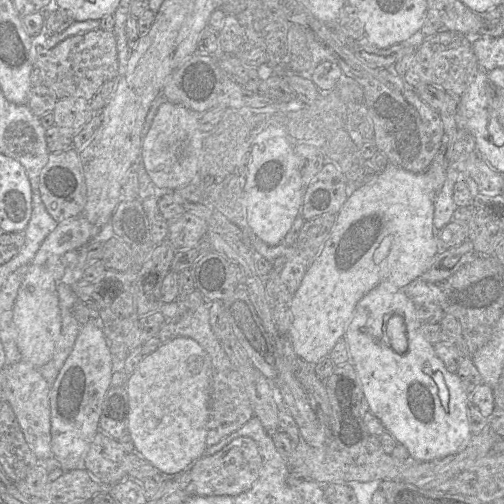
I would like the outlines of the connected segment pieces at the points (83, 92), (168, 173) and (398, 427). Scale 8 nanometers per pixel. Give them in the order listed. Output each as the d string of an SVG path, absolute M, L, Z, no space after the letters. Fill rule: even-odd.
M95 29L84 34L68 37L51 49L36 45L34 49L34 67L38 67L44 85L53 92L57 100L67 97L79 97L90 101L105 82L119 77L115 34L113 30Z
M167 100L159 106L142 141L141 156L149 177L160 192L172 192L191 183L200 169L204 136L199 128L200 115Z
M383 282L359 300L344 339L348 345L350 362L356 370L368 403L368 410L381 421L385 430L399 444L406 447L414 461L427 462L458 453L467 446L472 433L468 423L469 398L457 374L445 368L435 353L434 345L424 338L417 318L417 309L402 290L391 282ZM391 314L398 314L404 319L408 345L405 354L400 355L391 348L387 336L387 320Z

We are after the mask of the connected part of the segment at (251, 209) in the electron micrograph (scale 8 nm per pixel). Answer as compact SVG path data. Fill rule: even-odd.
M274 137L253 145L243 187L250 231L267 245L281 244L302 205L304 189L294 144L286 137Z

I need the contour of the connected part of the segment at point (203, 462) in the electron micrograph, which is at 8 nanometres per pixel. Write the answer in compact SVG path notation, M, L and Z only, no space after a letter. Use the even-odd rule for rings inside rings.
M239 437L213 455L203 455L189 468L187 492L197 496L237 496L255 484L260 476L262 457L257 443L250 437Z

